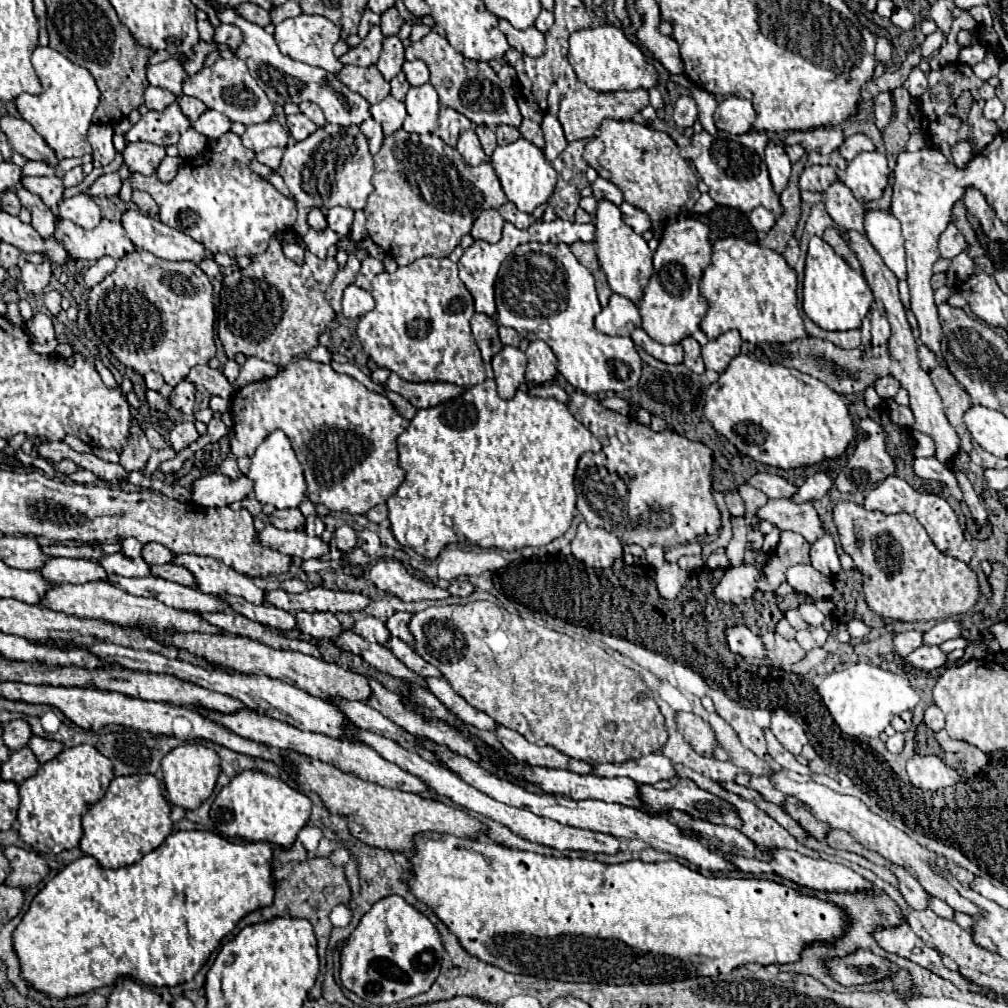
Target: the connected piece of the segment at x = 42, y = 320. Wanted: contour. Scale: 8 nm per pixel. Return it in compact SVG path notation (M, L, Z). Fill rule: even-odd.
M37 312L29 322L27 322L27 332L33 336L35 342L47 342L55 338L55 328L53 328L53 320L43 314Z

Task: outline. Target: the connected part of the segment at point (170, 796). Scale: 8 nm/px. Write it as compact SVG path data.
M187 742L183 746L173 748L161 760L161 770L163 770L165 790L167 790L167 802L171 806L181 806L185 810L199 808L213 794L217 776L221 772L217 752L213 752L211 748L207 748L203 744L197 744L197 742Z

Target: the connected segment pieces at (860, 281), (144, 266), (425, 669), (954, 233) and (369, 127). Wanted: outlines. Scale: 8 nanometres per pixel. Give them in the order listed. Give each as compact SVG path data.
M819 236L809 240L803 280L803 312L823 330L853 330L861 326L873 304L873 292L863 274L851 270L841 256Z
M137 250L119 260L113 274L91 288L89 294L91 326L95 334L107 344L115 358L133 368L137 374L159 372L169 386L177 386L193 366L207 364L217 356L215 348L215 298L207 274L189 262L169 262L153 256L151 252Z
M391 638L389 640L389 644L385 644L407 668L413 668L413 672L421 672L421 676L425 676L425 678L429 678L429 676L435 676L435 678L443 678L443 674L435 668L435 666L431 666L429 662L425 662L409 644L405 644L403 640L399 640L399 638Z
M949 224L947 230L939 238L941 258L955 258L957 254L961 254L965 250L965 246L967 246L967 242L965 242L963 234L953 224Z
M369 118L369 120L365 120L365 124L361 124L359 128L361 128L361 132L365 134L365 138L367 138L367 142L369 142L371 154L377 154L379 148L381 148L381 144L383 144L383 132L381 132L381 126L379 126L373 118Z

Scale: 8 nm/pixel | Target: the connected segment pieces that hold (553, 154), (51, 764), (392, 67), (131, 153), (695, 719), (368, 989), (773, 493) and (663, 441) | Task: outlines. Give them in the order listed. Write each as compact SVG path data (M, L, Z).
M545 114L543 118L543 134L545 134L545 158L547 160L555 160L567 146L567 140L565 140L565 134L563 134L563 128L559 124L559 120L555 116L549 116Z
M79 744L73 748L65 748L59 756L43 764L35 776L27 778L25 782L19 784L19 810L17 810L17 822L15 830L19 832L19 838L31 846L37 854L59 854L61 850L69 850L79 846L81 840L81 816L89 810L91 804L101 800L105 796L109 784L113 780L113 764L109 758L105 758L97 748L89 744Z
M389 36L385 38L383 42L383 50L381 50L381 56L377 60L377 70L381 72L381 76L389 82L391 78L395 78L399 72L401 72L401 64L405 62L405 56L403 56L403 44L397 36Z
M127 142L121 156L129 172L149 174L159 168L159 162L165 156L165 148L151 142Z
M679 712L677 714L677 726L683 732L685 740L701 754L711 758L713 756L713 748L719 744L715 738L715 730L699 716L695 716L693 712Z
M387 896L363 914L341 950L341 984L365 1002L385 1006L427 992L441 972L445 950L435 926L401 896Z
M765 472L755 474L749 480L749 484L763 490L769 498L789 498L789 496L793 496L793 492L797 492L795 484L789 484L781 476L773 476L773 474L765 474Z
M579 390L569 394L567 406L569 412L601 442L601 452L585 452L579 458L575 474L577 510L589 528L605 528L607 532L613 532L621 544L639 544L641 548L649 548L653 544L673 548L693 542L695 536L715 534L721 528L721 515L712 496L713 452L709 446L687 440L673 430L653 432L635 418L621 416L601 406L597 398Z

